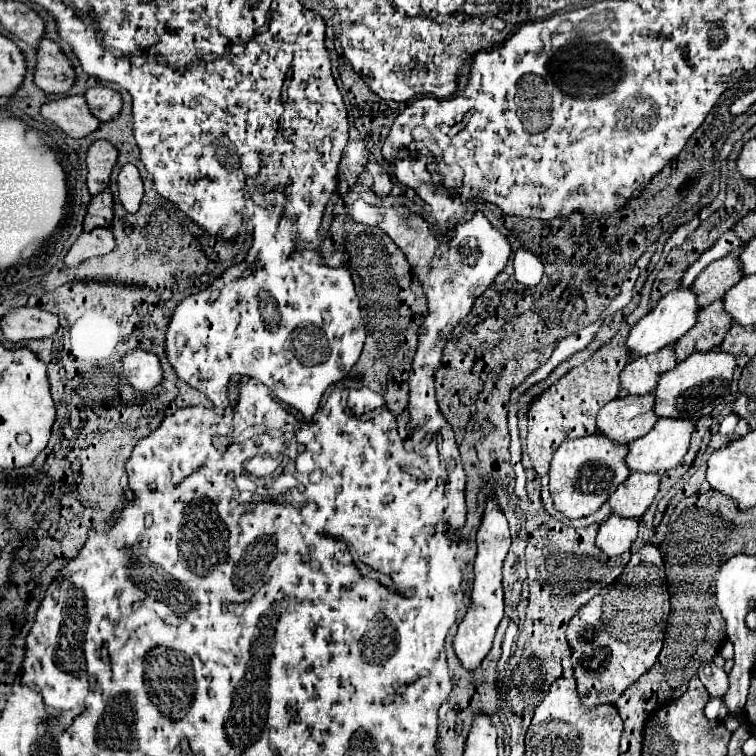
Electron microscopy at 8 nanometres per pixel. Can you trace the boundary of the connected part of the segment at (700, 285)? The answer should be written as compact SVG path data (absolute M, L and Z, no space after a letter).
M729 254L727 258L711 262L693 282L691 290L695 290L699 298L699 306L707 306L715 300L721 300L725 290L735 286L735 282L741 280L741 266L735 254Z

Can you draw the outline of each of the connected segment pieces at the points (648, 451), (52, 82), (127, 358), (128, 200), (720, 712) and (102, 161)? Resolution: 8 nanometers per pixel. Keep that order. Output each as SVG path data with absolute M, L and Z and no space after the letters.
M659 418L649 434L629 444L627 468L631 472L663 474L675 468L687 454L695 424L689 420Z
M43 38L39 42L35 58L37 58L35 76L33 76L35 86L39 86L41 90L51 92L51 94L69 92L75 72L71 68L71 62L63 56L61 48L55 42Z
M131 350L121 358L125 380L139 392L147 392L161 382L161 366L155 354L145 350Z
M125 164L117 176L119 200L127 212L137 212L141 198L143 198L143 182L133 164Z
M709 698L707 706L705 706L705 716L709 720L723 720L727 716L727 708L723 704L721 698Z
M95 140L87 150L87 188L95 196L107 188L111 170L117 162L117 150L107 140Z

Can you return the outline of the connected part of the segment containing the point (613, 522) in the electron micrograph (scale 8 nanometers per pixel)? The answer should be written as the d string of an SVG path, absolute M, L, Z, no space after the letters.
M611 514L605 522L601 522L597 532L597 548L607 556L623 554L637 538L639 522L633 518L619 518Z

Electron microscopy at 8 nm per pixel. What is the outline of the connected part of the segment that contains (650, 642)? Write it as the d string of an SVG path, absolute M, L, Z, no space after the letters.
M647 542L631 556L623 574L581 606L569 620L567 642L573 650L571 662L583 706L615 704L623 690L655 664L663 646L667 616L669 588L663 556L659 546Z

